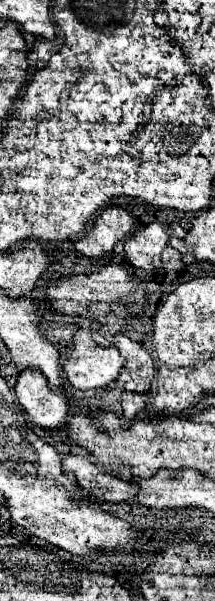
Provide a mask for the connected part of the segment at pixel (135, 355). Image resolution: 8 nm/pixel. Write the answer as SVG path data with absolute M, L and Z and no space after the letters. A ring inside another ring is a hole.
M129 343L129 347L125 347L123 351L123 357L127 359L127 363L119 373L121 387L125 391L149 391L155 377L153 357L139 343Z

